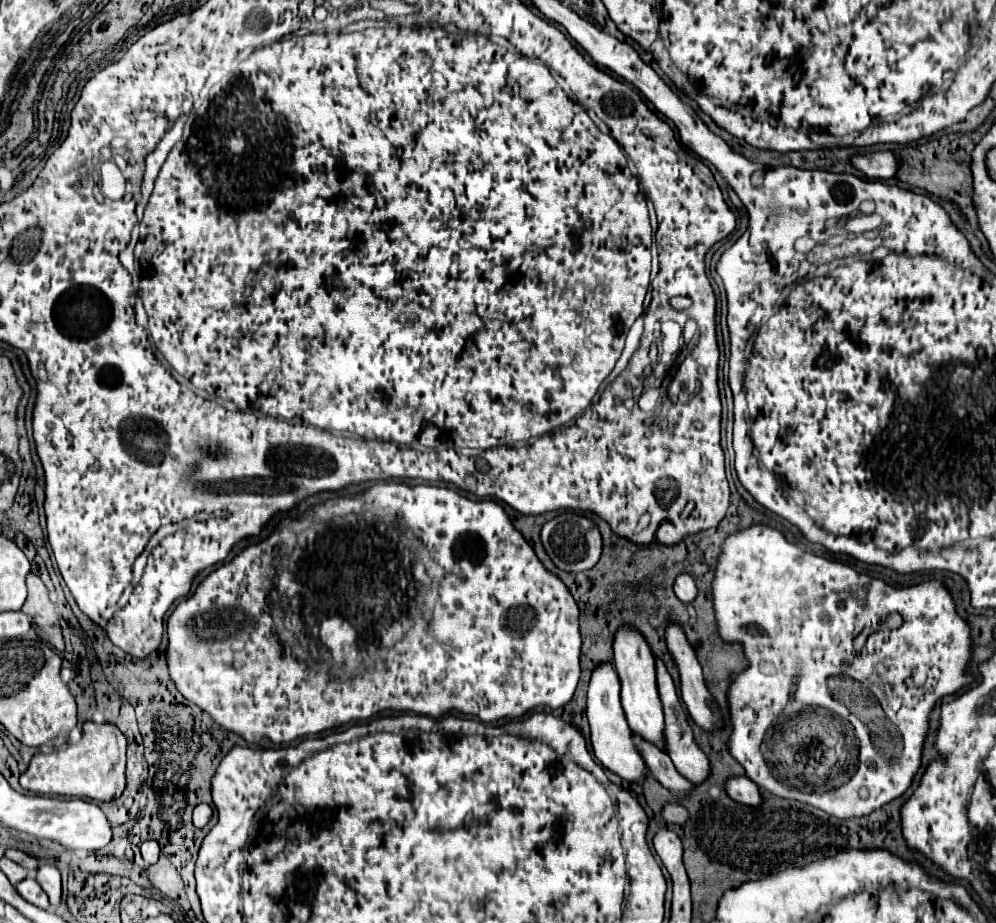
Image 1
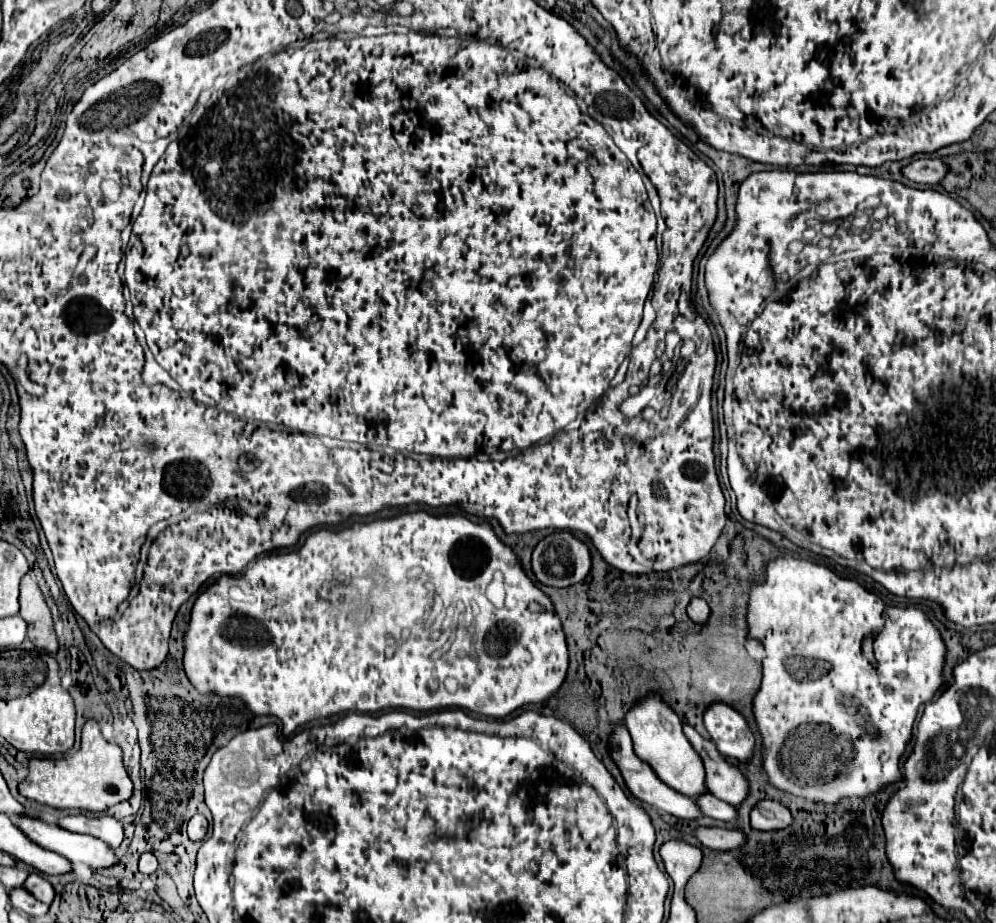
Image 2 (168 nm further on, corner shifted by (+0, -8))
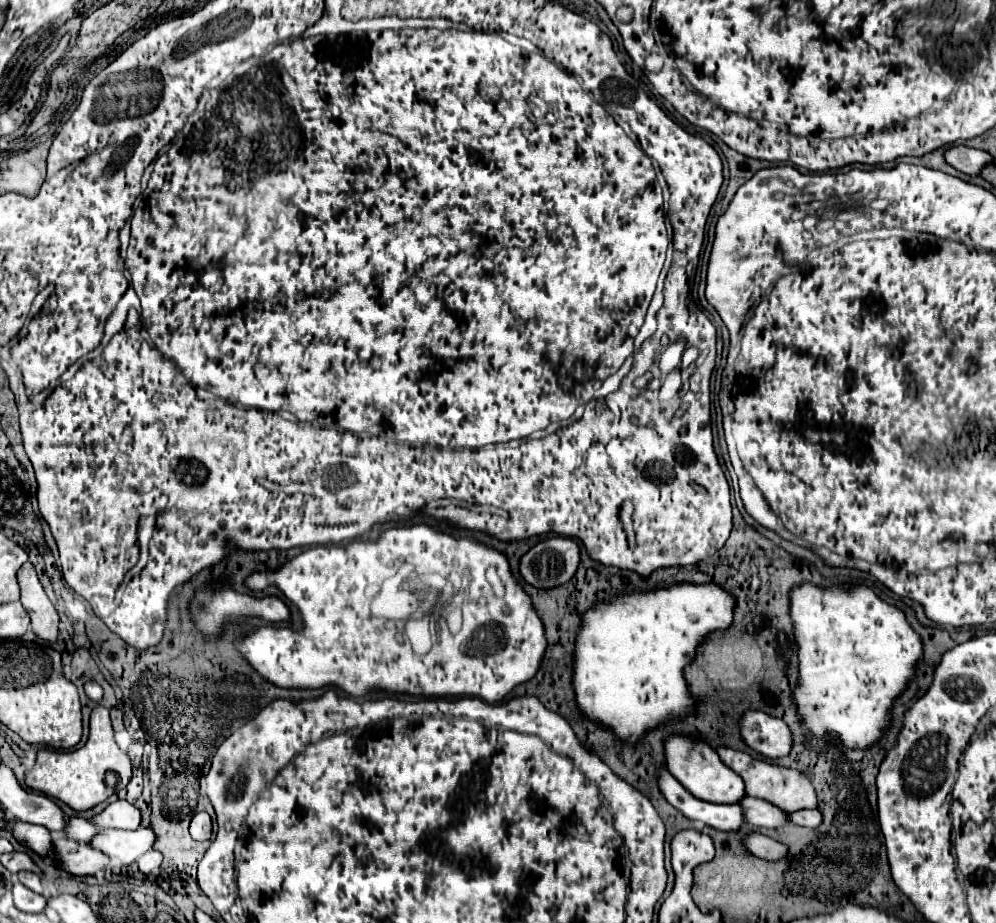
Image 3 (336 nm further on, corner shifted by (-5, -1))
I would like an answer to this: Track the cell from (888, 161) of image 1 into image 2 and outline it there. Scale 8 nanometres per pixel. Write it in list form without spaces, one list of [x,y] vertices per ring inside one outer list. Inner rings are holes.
[[[916,159],[904,167],[904,175],[914,183],[940,183],[948,173],[948,165],[942,159]]]

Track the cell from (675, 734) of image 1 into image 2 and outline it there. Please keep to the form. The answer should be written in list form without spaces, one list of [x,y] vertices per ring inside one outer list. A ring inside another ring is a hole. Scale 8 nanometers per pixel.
[[[684,725],[684,733],[688,735],[690,743],[696,747],[700,757],[704,759],[710,793],[716,795],[718,799],[724,799],[726,803],[732,803],[734,807],[744,803],[750,795],[750,785],[744,773],[738,769],[738,765],[722,757],[716,745],[708,739],[702,739],[690,725]]]

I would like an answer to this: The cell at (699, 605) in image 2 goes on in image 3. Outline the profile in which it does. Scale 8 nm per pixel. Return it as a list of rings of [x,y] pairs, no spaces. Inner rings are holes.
[[[677,584],[647,594],[615,596],[605,604],[597,604],[583,616],[583,626],[575,644],[573,686],[583,714],[615,728],[615,734],[629,742],[637,742],[645,730],[671,718],[693,714],[693,700],[687,692],[683,668],[693,660],[695,648],[705,634],[729,628],[733,606],[733,596],[717,584]]]

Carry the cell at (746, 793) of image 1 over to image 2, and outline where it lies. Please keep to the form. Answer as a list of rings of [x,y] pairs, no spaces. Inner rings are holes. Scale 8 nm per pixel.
[[[760,801],[752,809],[750,819],[752,819],[752,829],[778,831],[788,827],[788,823],[792,823],[792,813],[778,801]]]

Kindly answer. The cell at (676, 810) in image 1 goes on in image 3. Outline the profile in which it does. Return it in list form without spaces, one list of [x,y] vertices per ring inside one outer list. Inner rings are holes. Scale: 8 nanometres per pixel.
[[[761,832],[747,834],[747,838],[743,840],[743,846],[747,848],[749,854],[753,854],[757,858],[763,858],[763,860],[779,860],[787,854],[785,844],[769,838],[769,836],[763,836]]]

